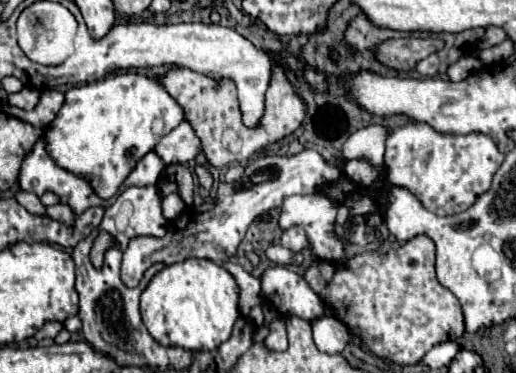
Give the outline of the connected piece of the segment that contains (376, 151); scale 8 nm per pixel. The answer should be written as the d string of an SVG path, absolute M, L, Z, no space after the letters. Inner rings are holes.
M368 125L364 129L358 129L342 145L344 157L346 159L366 157L372 165L382 165L384 147L386 147L386 139L388 139L390 131L392 129L388 129L386 125Z

